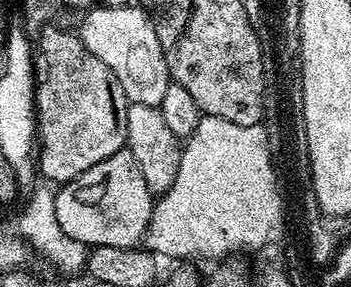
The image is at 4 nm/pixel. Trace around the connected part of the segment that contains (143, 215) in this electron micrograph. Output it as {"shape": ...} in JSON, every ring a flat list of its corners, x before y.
{"shape":[[127,148,115,152,115,156,107,156,107,160,87,168,87,172,64,183,54,193,54,200,59,227,89,248,136,247,149,228,155,205,155,196,147,188,135,156,131,156]]}

